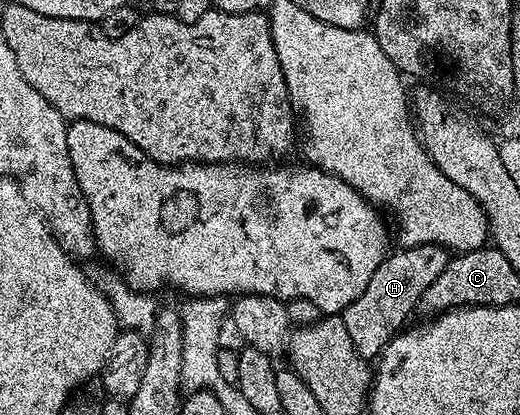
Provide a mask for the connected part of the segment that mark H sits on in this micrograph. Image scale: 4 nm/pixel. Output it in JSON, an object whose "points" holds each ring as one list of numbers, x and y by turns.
{"points":[[420,244,414,248,402,247,401,252,394,251,385,257,385,261,371,274,371,282,367,282,367,290,351,302,344,310,347,334,351,334,351,342,364,360,372,361,380,357,386,346,398,332,406,327,405,319,420,305,423,290,431,286,443,274,447,262,451,258,450,249,441,244]]}

